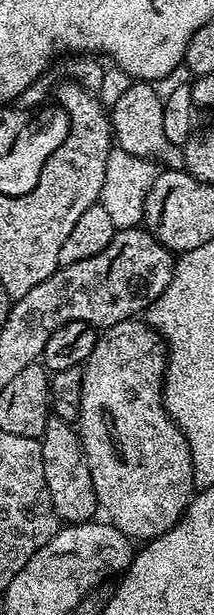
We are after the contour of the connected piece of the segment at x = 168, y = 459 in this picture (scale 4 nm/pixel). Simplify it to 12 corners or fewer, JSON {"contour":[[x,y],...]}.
{"contour":[[101,329],[76,421],[109,523],[155,540],[196,495],[166,341]]}

